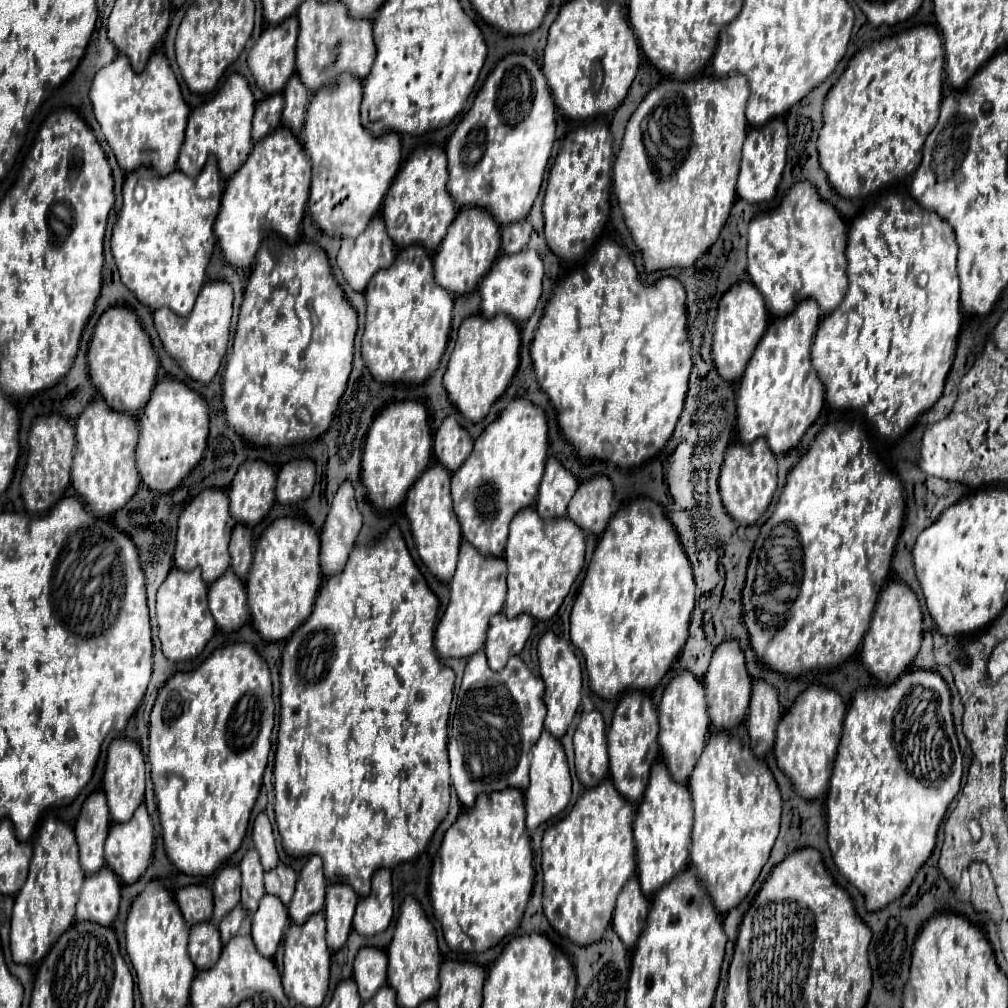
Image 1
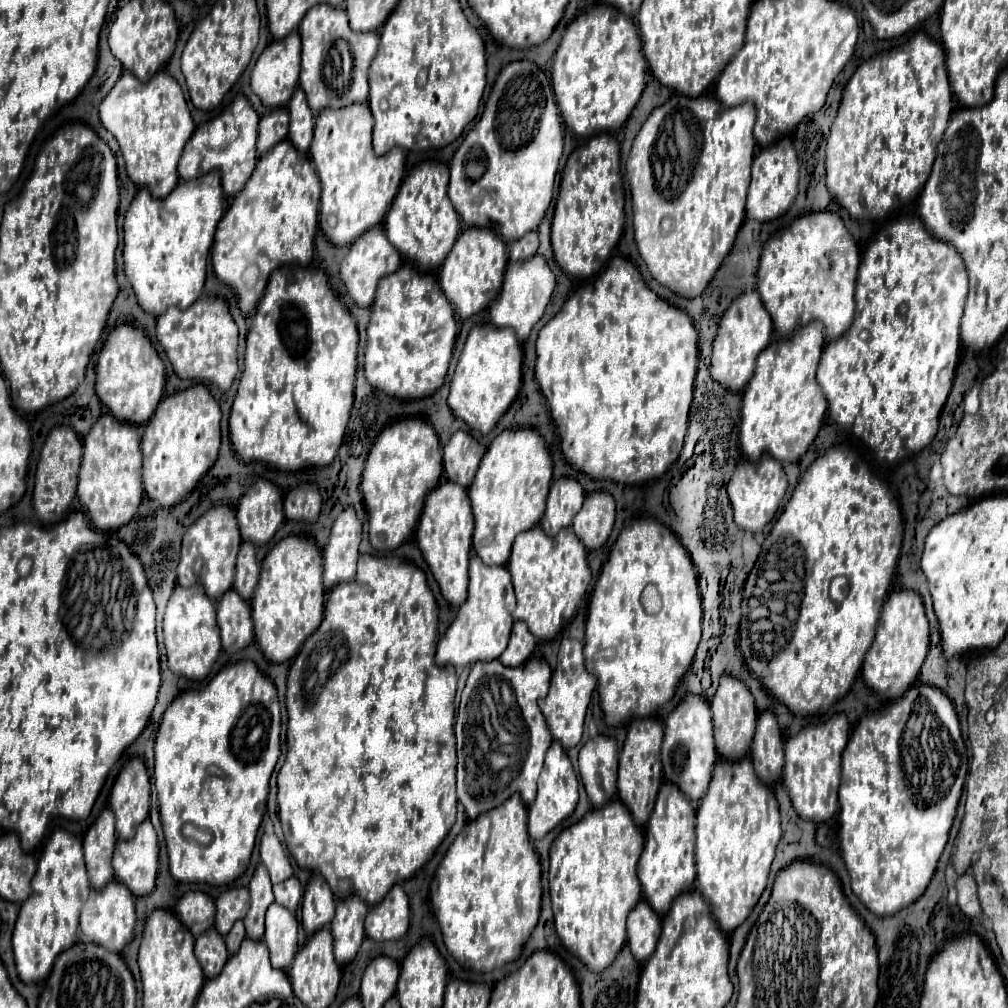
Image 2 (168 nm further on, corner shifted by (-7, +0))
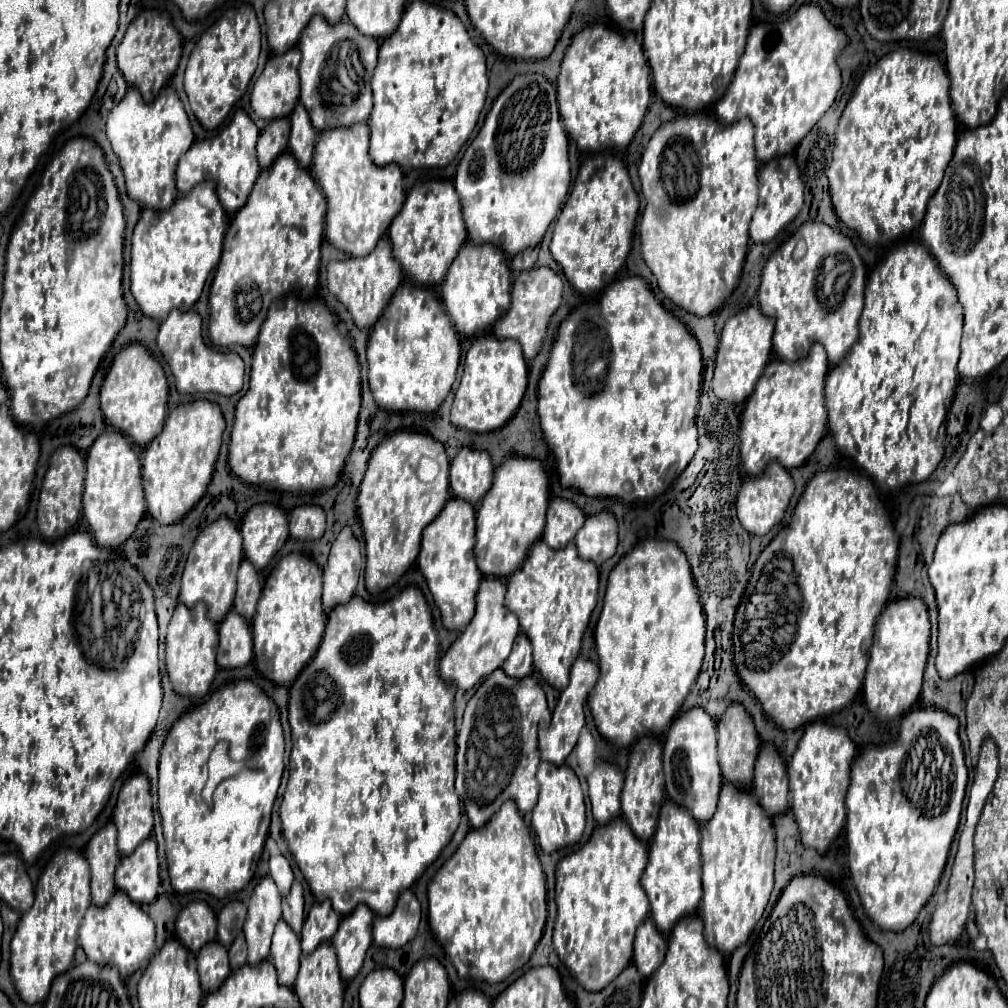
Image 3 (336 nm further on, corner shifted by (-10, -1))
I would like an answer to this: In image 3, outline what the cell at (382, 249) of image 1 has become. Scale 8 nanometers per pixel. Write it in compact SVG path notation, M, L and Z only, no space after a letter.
M385 236L377 242L375 250L367 258L347 258L341 262L327 264L329 292L335 294L349 308L357 328L371 328L375 324L401 280L403 270L399 268L399 262L393 256L391 242Z

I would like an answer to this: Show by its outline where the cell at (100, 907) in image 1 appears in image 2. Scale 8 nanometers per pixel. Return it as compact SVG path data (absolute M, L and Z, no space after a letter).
M112 879L104 889L100 891L92 889L80 913L80 931L88 937L90 943L102 945L108 951L120 955L136 935L136 907L134 907L134 895L128 891L128 887Z

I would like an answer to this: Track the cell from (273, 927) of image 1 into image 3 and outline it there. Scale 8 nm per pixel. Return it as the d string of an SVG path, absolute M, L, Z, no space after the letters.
M279 920L271 944L271 960L277 968L279 984L293 986L295 976L299 972L301 956L303 956L301 938L293 932L293 928L285 920Z

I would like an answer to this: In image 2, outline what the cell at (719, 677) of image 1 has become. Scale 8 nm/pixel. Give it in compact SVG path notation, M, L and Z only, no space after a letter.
M724 675L720 679L720 687L718 687L714 699L710 701L710 709L714 715L714 739L716 739L716 749L718 749L720 757L730 763L740 761L750 751L750 743L754 737L756 719L758 719L758 711L752 703L752 693L738 679Z

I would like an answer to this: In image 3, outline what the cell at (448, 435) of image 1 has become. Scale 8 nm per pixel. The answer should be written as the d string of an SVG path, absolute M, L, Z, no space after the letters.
M463 446L451 460L451 492L471 504L477 504L491 486L493 462L487 450Z

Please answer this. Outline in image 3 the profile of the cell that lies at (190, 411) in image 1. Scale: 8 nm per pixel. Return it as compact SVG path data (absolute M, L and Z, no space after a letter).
M209 400L181 404L167 416L163 432L145 448L141 470L147 510L157 522L175 524L201 500L219 458L223 430L221 408Z

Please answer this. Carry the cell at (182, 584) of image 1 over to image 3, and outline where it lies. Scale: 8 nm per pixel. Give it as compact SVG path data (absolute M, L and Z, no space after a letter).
M199 602L195 608L187 608L185 604L177 604L171 624L167 628L167 672L169 680L177 694L181 696L205 696L217 672L215 648L219 644L217 624L209 620L207 608Z

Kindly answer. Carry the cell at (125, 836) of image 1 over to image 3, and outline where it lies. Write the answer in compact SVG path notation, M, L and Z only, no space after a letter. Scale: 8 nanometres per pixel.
M149 836L143 840L143 844L139 844L139 848L135 848L131 856L123 856L119 860L115 884L137 904L149 904L155 900L159 888L159 858L155 838Z

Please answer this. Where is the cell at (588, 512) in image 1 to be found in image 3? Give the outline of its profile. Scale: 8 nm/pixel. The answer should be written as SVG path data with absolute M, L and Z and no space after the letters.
M603 510L585 520L575 536L579 556L595 562L597 566L609 560L617 550L617 520L611 512Z

